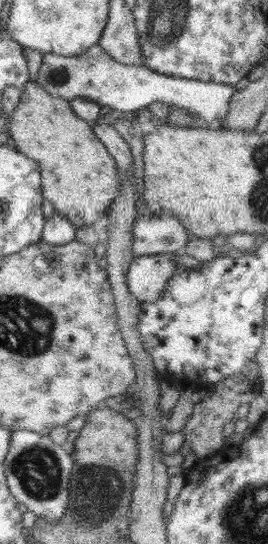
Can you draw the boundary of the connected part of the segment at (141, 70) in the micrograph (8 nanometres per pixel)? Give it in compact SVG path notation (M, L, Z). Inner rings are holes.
M98 44L80 56L44 54L35 81L52 97L68 101L75 97L83 97L116 111L136 113L138 109L147 108L154 101L169 103L180 109L187 109L192 118L199 117L204 121L203 126L219 129L228 113L231 97L236 93L234 85L170 77L155 73L146 66L124 65L109 57Z

